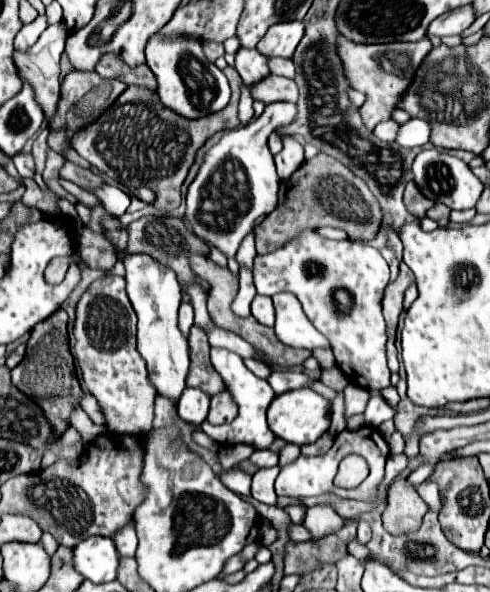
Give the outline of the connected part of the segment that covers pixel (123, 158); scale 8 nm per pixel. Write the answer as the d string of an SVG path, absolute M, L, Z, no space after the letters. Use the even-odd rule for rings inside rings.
M226 67L224 75L228 77L232 97L226 109L220 113L210 113L200 119L188 119L182 117L170 109L166 109L158 97L156 91L148 87L130 85L118 101L102 113L102 117L82 129L78 137L74 137L72 147L78 151L80 157L84 157L90 165L94 165L104 175L112 177L114 181L120 181L122 185L138 187L146 185L156 191L154 207L162 211L172 211L180 207L182 193L180 187L194 163L196 151L210 139L214 133L224 129L236 129L240 125L236 117L236 105L240 97L240 77L234 67Z

